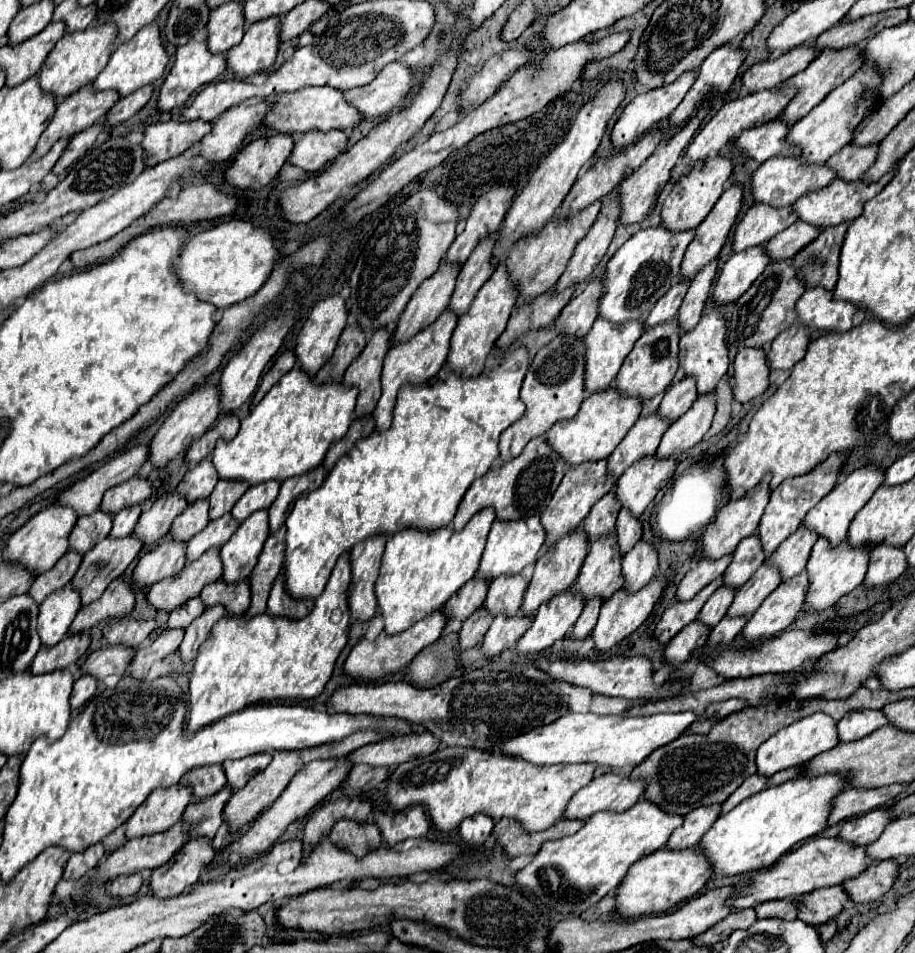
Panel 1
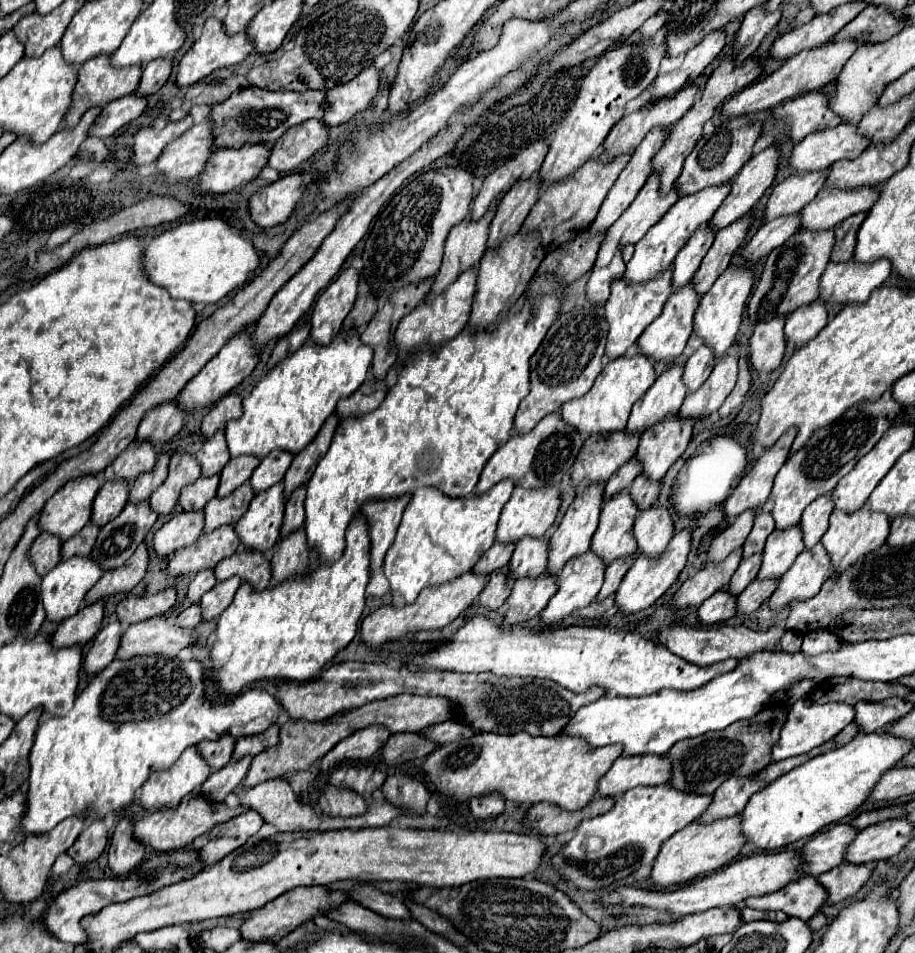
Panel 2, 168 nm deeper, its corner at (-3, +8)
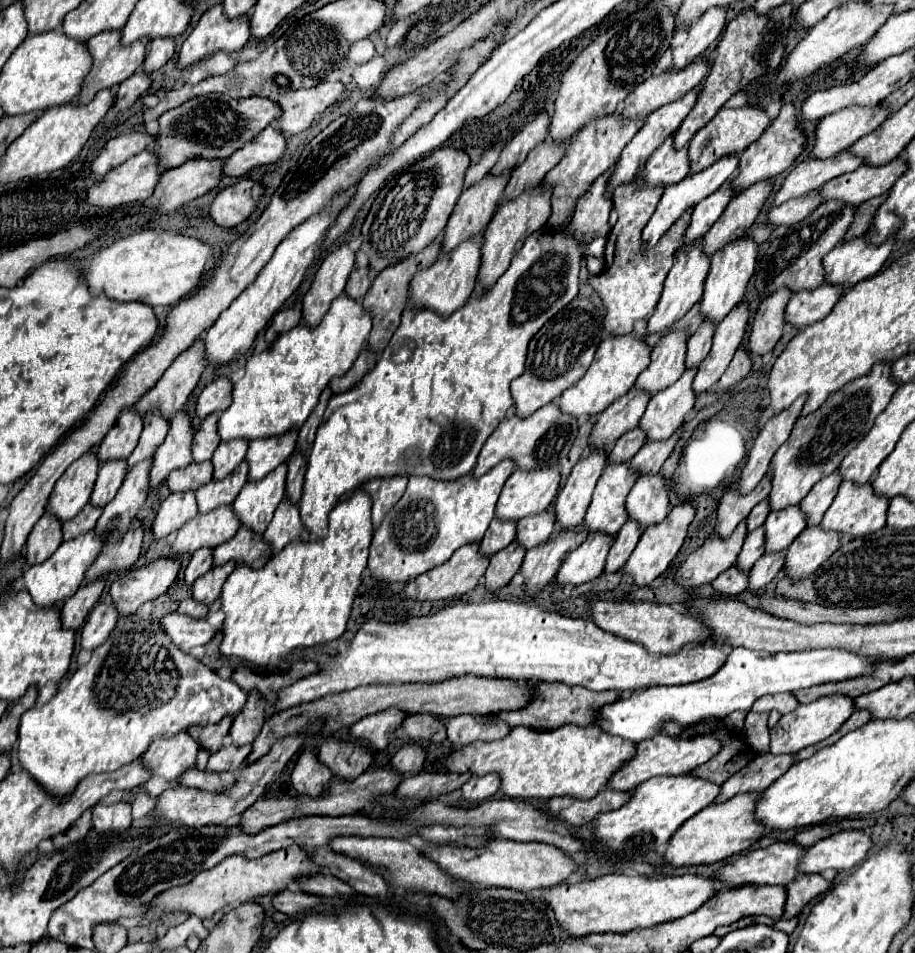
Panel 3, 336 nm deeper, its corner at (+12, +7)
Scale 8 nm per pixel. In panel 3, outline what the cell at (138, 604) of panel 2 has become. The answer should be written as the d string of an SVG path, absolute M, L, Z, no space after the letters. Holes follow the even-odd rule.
M160 557L142 569L130 569L110 585L112 603L120 615L134 613L142 603L160 597L176 579L180 559Z

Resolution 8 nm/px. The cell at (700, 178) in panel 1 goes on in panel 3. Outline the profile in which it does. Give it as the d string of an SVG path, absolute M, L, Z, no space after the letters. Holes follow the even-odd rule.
M744 105L744 107L724 107L718 111L718 115L696 133L690 141L690 173L698 173L712 163L716 163L720 157L726 157L728 153L742 153L750 143L758 141L760 135L770 125L770 117L766 109L760 105Z

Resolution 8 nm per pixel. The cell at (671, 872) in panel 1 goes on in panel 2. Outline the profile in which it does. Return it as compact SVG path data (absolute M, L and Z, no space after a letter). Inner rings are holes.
M739 816L723 818L723 820L717 820L709 826L693 822L691 826L679 830L667 842L663 842L659 854L653 862L651 882L657 888L671 888L671 886L687 884L695 878L707 876L707 874L719 870L721 866L729 864L739 854L743 844L745 844L745 840L739 832Z

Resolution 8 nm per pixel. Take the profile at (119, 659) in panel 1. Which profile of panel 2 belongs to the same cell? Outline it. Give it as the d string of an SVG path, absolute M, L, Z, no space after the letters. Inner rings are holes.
M155 618L133 624L123 632L117 648L117 658L131 660L135 656L151 654L175 656L181 648L189 646L191 642L193 642L191 630L183 632L181 628L169 624L165 618Z

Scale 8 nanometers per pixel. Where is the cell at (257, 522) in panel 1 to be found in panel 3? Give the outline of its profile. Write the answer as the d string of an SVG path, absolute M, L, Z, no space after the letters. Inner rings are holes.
M286 463L278 465L272 473L258 481L248 481L232 503L242 525L256 533L264 533L278 503L284 497L286 485Z

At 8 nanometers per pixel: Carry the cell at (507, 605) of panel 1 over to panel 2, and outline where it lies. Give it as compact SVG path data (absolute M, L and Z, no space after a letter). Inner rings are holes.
M547 538L543 540L521 540L509 560L509 574L519 578L535 578L547 568Z

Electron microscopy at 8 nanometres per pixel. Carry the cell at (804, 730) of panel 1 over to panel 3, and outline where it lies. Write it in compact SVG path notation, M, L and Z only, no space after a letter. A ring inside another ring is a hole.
M842 693L820 697L808 705L798 705L792 713L782 715L778 725L770 731L770 741L772 741L770 753L774 753L774 755L776 753L798 753L800 749L830 737L836 729L840 729L840 725L852 713L854 713L854 699L848 695L842 695Z

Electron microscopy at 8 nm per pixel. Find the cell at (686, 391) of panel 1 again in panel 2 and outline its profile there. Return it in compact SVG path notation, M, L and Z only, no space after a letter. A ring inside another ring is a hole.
M701 346L683 366L683 384L689 392L695 392L701 388L701 384L709 378L711 370L715 366L715 356L711 356L711 348Z

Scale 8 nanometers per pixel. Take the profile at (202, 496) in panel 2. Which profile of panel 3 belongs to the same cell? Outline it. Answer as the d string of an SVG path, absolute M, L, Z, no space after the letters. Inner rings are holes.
M212 461L204 463L190 463L182 469L174 469L168 475L168 487L172 493L184 491L184 489L198 489L200 485L208 483L212 479Z

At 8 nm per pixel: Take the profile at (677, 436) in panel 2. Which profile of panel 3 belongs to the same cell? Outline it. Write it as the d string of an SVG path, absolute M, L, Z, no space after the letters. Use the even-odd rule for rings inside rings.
M696 367L686 369L676 383L668 385L650 399L640 419L640 427L646 431L648 441L662 441L664 437L670 437L684 423L696 399L692 391L694 375Z

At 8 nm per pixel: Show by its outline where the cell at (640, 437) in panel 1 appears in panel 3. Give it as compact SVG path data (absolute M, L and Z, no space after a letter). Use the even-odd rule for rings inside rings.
M670 329L652 349L650 365L640 373L636 387L646 389L650 395L672 385L686 369L686 341L688 333L684 329Z

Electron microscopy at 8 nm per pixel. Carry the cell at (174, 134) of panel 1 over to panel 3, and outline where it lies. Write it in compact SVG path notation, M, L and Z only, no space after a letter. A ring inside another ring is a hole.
M128 133L128 135L118 135L114 139L110 139L100 155L92 161L90 169L94 175L98 177L104 177L110 169L114 169L116 165L124 163L126 159L134 157L136 153L144 151L150 143L154 141L152 135L146 135L146 133Z

